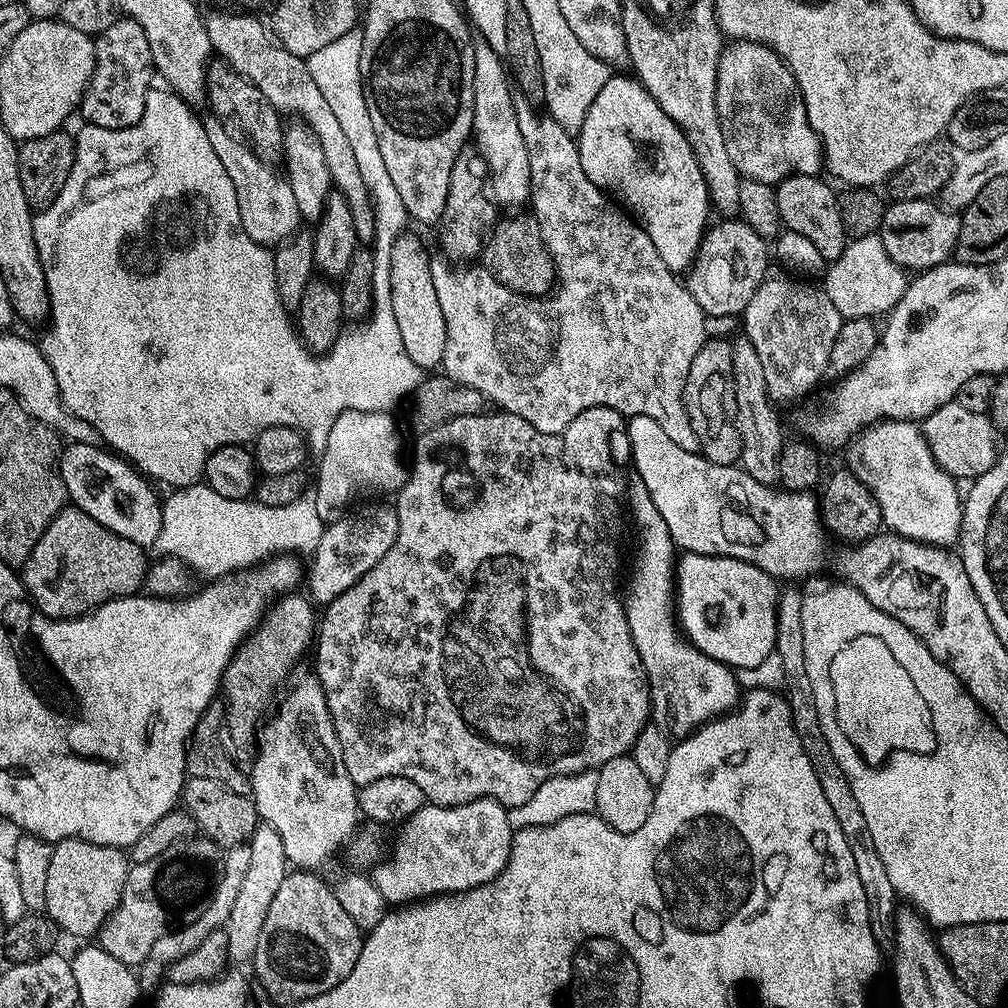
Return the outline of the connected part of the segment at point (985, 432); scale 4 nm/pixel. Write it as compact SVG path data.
M955 402L938 406L934 414L922 421L922 431L926 446L930 446L930 454L934 454L938 464L956 479L975 480L977 476L986 474L986 470L996 464L996 458L1002 452L1002 433L992 421L991 415L974 414L974 410L965 410Z

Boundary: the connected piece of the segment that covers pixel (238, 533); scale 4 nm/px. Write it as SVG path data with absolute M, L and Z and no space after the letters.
M349 30L342 33L342 35L340 35L340 37L336 40L330 42L328 46L322 46L322 50L318 50L314 54L310 54L306 57L306 63L308 65L308 69L310 70L310 78L314 78L314 83L318 85L318 90L322 90L322 95L326 97L326 102L330 105L330 110L334 110L336 112L338 123L342 126L342 131L344 131L345 137L349 142L350 150L354 150L354 159L358 162L358 170L362 173L362 175L364 175L364 181L368 187L368 194L372 197L372 206L376 210L376 234L374 237L374 247L372 248L372 257L374 258L372 311L363 322L356 322L351 326L348 326L352 328L345 327L343 331L341 331L340 336L334 342L334 346L329 348L326 354L320 355L311 351L304 345L304 341L300 339L296 331L296 325L290 319L289 309L285 308L282 298L278 294L278 282L276 281L276 270L274 268L273 249L263 244L259 244L258 242L254 242L254 238L250 238L250 234L246 234L246 230L242 226L242 218L238 214L238 194L234 194L234 182L230 182L230 174L226 174L226 170L222 166L222 162L218 158L218 154L214 154L214 150L210 146L210 138L206 138L204 120L201 119L201 117L196 117L195 114L188 109L191 108L189 101L183 100L171 90L165 90L160 86L153 87L152 91L146 94L146 102L144 103L144 109L142 110L142 118L134 126L130 126L129 128L106 130L102 126L84 124L83 127L81 127L81 132L79 133L77 131L75 133L74 139L76 141L76 157L74 158L74 166L70 170L70 174L66 178L66 182L62 186L62 190L58 194L58 198L54 198L54 202L50 207L39 209L39 211L37 211L32 217L32 225L34 226L34 242L38 246L38 258L42 262L42 270L46 274L46 286L48 287L48 311L50 313L50 325L52 324L52 332L48 332L44 336L42 351L46 362L50 364L50 370L54 374L54 378L58 382L60 401L64 403L64 407L67 408L70 414L74 414L78 418L82 418L82 422L90 422L90 426L94 426L94 430L98 430L101 441L103 441L103 443L107 445L111 451L123 456L129 464L135 466L139 469L139 471L143 472L144 475L148 477L149 481L155 482L157 485L192 484L189 488L180 488L177 492L170 493L168 500L166 496L166 499L162 504L162 526L160 527L158 538L156 539L154 546L156 550L159 549L158 552L161 555L174 557L176 560L180 560L183 564L187 565L193 573L198 572L200 575L204 576L203 579L206 580L219 579L220 577L226 576L232 572L240 571L244 568L255 567L257 564L267 559L271 559L275 555L295 553L297 551L295 548L308 548L307 550L315 549L315 546L322 538L322 534L324 533L324 529L326 527L326 521L322 518L318 518L318 510L316 509L315 499L308 494L301 494L297 500L290 502L284 508L282 506L266 506L264 508L260 504L257 504L255 499L252 498L247 500L222 498L222 494L218 494L215 490L209 488L207 484L201 482L206 462L214 450L218 450L222 446L230 446L231 444L244 444L245 442L255 441L257 434L259 434L262 430L266 430L270 426L286 426L287 428L291 428L293 432L302 434L303 439L307 441L311 447L313 444L313 446L316 447L316 450L323 449L326 438L330 434L330 426L334 426L334 422L338 418L338 414L342 414L346 410L388 412L389 409L391 409L391 404L398 403L403 396L406 396L406 398L411 397L414 391L416 391L416 388L419 386L420 381L426 376L425 369L419 368L419 366L417 366L414 362L410 362L410 354L406 354L406 346L402 346L402 334L398 334L398 321L394 318L392 291L390 290L390 254L392 253L394 242L398 239L398 237L405 235L407 228L404 227L406 227L407 224L410 224L410 217L408 211L406 210L406 206L402 206L402 197L399 196L398 190L395 188L394 182L390 178L390 173L386 171L386 162L382 159L382 150L378 150L378 134L374 134L374 125L372 125L372 121L370 119L370 110L366 110L366 98L364 97L364 91L362 90L362 74L360 73L360 55L362 54L363 37L363 31Z

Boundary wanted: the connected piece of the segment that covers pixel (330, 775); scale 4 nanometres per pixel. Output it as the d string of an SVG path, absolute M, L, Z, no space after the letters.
M315 675L304 676L284 697L275 705L271 713L272 721L263 725L262 731L258 736L258 751L255 753L256 761L250 767L250 799L256 805L257 817L265 824L271 824L272 829L282 838L282 850L286 850L286 858L289 865L295 866L300 870L320 870L320 867L331 858L332 855L339 853L352 839L358 828L358 785L352 781L349 772L346 770L346 762L342 762L342 746L338 742L338 734L334 730L334 722L330 718L330 706L326 706L326 694L322 690L319 680Z

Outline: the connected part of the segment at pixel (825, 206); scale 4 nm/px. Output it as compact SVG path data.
M788 176L775 185L781 225L807 238L827 262L837 260L850 239L848 231L842 226L837 189L831 186L827 179L820 176Z

